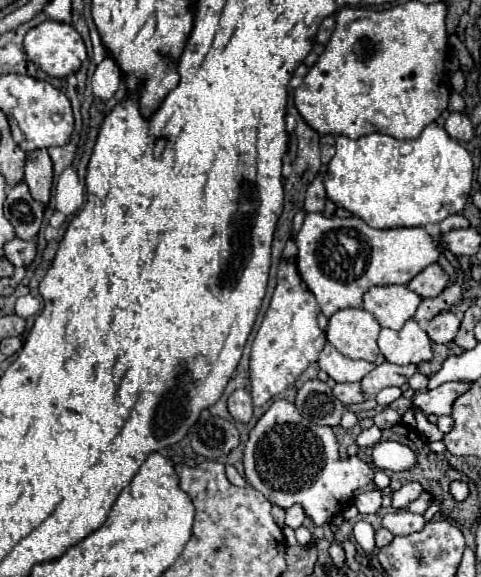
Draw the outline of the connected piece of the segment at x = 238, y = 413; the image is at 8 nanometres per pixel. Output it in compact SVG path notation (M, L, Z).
M234 390L228 396L228 410L236 422L250 422L252 418L252 398L248 390Z

